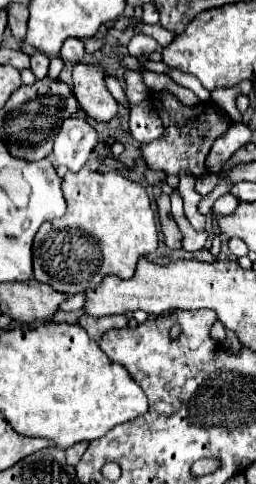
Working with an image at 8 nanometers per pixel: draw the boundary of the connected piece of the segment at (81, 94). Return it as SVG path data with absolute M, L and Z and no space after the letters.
M76 63L72 71L74 95L88 117L110 121L118 113L118 103L104 83L106 71L96 63Z

